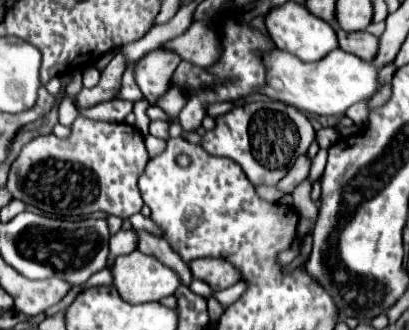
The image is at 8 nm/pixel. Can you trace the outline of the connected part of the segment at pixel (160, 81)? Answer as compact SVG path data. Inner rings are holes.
M163 48L151 50L137 62L135 82L139 84L139 90L151 104L155 104L155 100L169 88L179 62L181 56L177 52Z

